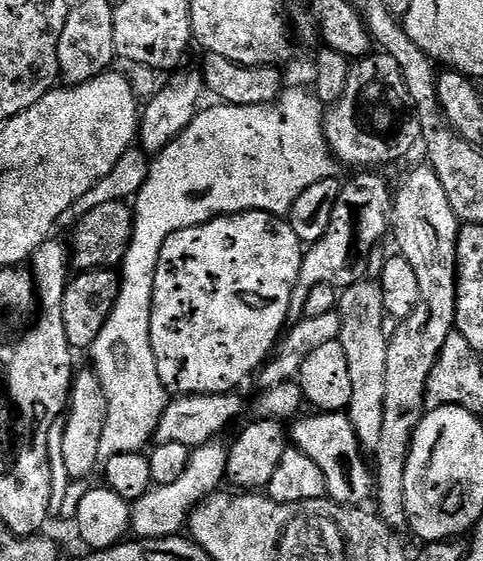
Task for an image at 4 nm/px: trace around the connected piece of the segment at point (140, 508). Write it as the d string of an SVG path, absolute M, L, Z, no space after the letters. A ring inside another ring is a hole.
M213 440L202 446L197 446L190 454L182 474L175 483L164 486L154 486L143 498L130 507L129 533L135 539L175 537L185 527L190 511L199 503L211 497L220 482L225 479L227 447L221 441Z

